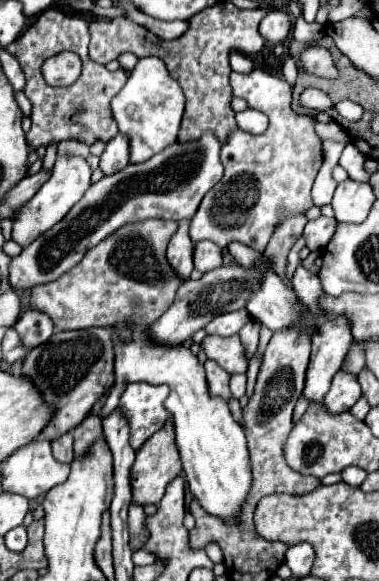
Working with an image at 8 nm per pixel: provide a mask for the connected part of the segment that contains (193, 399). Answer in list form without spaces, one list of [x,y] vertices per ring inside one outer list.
[[[144,326],[130,328],[130,342],[120,342],[118,336],[114,338],[116,382],[104,400],[100,418],[110,416],[118,408],[118,400],[126,388],[126,382],[168,384],[170,396],[166,398],[166,408],[174,416],[176,444],[180,450],[188,488],[208,514],[224,520],[224,524],[228,526],[234,526],[240,518],[242,502],[246,502],[246,496],[252,488],[252,466],[242,426],[234,422],[228,404],[222,398],[214,398],[208,394],[204,366],[198,364],[198,358],[188,348],[156,346],[148,338]]]

